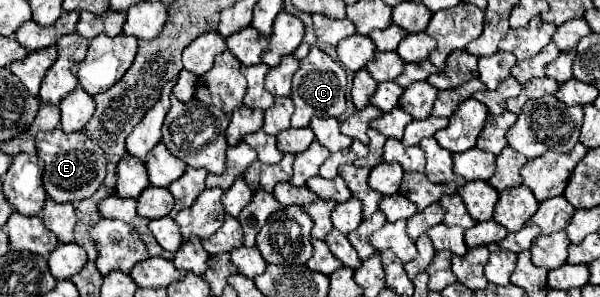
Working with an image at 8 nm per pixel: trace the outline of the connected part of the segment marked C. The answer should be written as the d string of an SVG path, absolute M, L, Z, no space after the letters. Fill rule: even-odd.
M310 48L310 54L300 60L300 68L294 74L292 82L292 100L294 100L294 114L292 126L304 128L310 124L314 116L318 118L338 118L346 110L346 72L344 68L326 56L320 48ZM334 114L334 116L326 116Z

